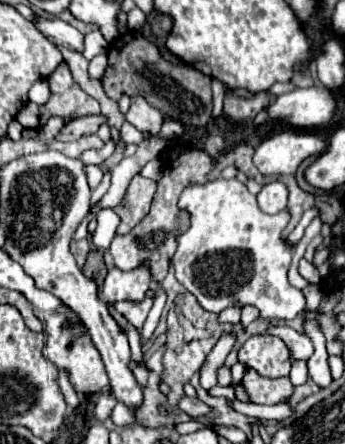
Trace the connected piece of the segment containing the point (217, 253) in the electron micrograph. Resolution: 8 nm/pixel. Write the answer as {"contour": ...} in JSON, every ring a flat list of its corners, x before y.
{"contour":[[218,178,202,186,190,186,182,192,178,206,190,212,190,228,182,236,178,236,178,250,172,258,172,264,176,268,176,278,188,292,192,292,198,298,198,302,208,312,222,312,224,308,234,304,252,304,260,310,260,316,266,320,294,320,298,314,304,312,306,302,302,292,292,288,286,278,292,260,292,248,282,238,282,230,290,220,286,210,274,216,264,214,258,208,256,196,250,194,248,188,236,178]]}

